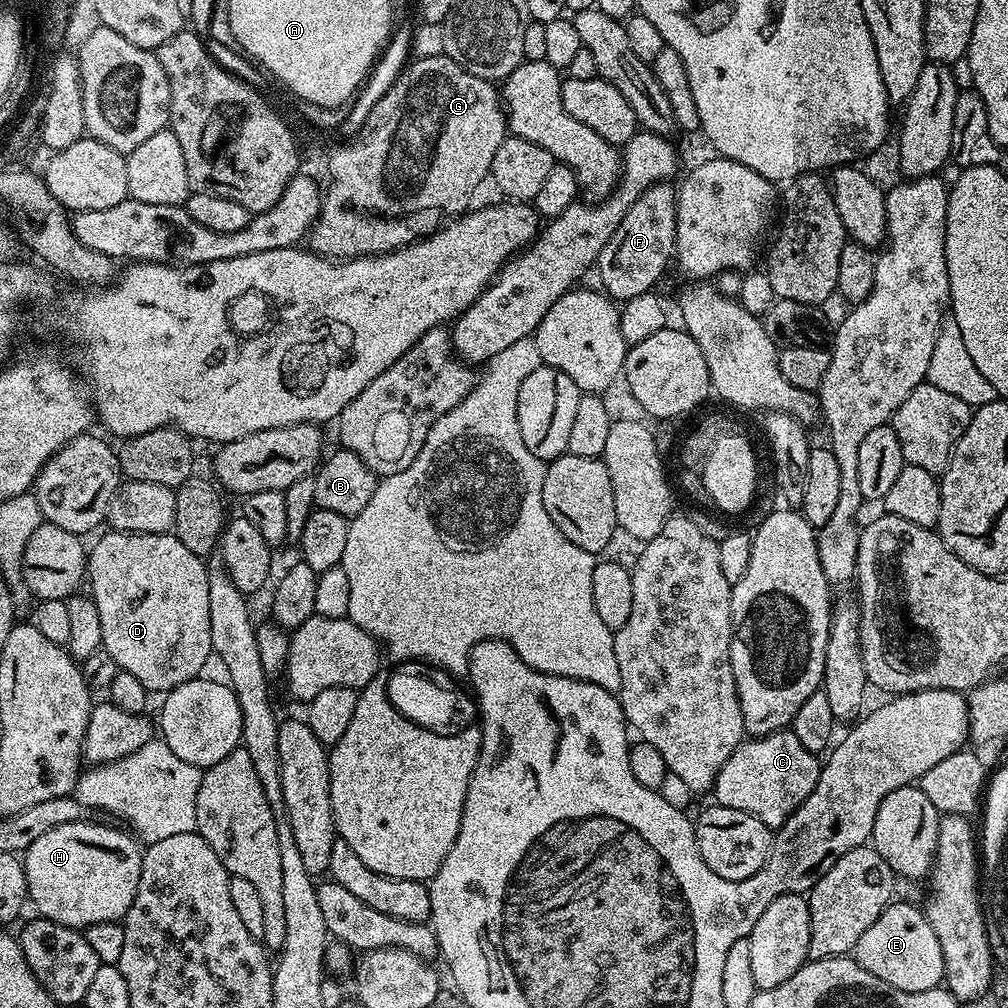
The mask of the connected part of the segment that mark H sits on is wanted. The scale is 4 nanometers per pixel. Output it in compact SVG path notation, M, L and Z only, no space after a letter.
M79 820L66 826L54 826L54 830L46 830L46 834L34 838L32 845L22 853L31 907L36 907L43 919L77 930L89 928L94 922L123 921L134 902L140 877L142 852L139 847L136 849L137 841L127 831L119 832L108 824L92 823Z

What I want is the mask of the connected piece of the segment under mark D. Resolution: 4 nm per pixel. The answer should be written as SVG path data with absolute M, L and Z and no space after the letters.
M108 530L108 533L97 542L91 545L86 556L86 580L92 583L90 595L98 606L98 618L102 618L102 646L114 658L117 669L122 672L134 674L143 688L149 693L167 694L182 683L188 680L195 680L201 675L200 672L207 662L208 656L213 655L212 643L210 642L210 586L208 585L208 566L201 557L195 556L186 546L182 546L180 539L174 534L146 534L145 532L118 532Z

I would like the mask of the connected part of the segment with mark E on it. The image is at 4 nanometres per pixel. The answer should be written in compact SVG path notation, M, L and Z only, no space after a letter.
M891 903L886 910L882 910L878 922L874 922L874 926L870 926L870 930L866 930L866 934L862 934L862 938L858 938L854 958L858 962L858 966L862 966L862 970L874 974L874 978L882 978L882 982L886 982L891 988L898 990L921 992L938 988L941 987L944 978L944 959L942 958L942 946L938 942L938 934L934 934L923 911L914 904Z

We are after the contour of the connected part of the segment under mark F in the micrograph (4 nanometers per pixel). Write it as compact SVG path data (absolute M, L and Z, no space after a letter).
M661 182L645 188L625 207L622 222L618 230L614 230L610 242L606 242L598 261L603 291L613 301L623 302L653 291L663 278L668 263L673 263L676 254L676 206L677 189L671 183Z

